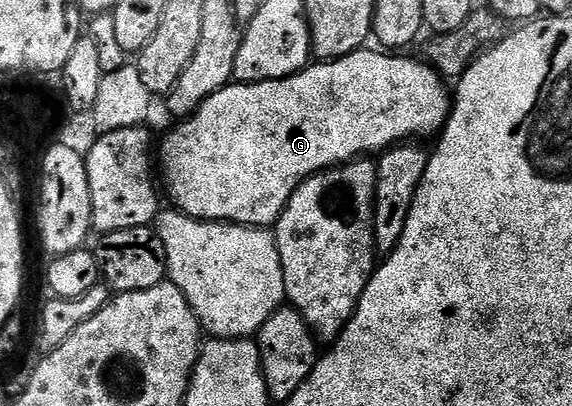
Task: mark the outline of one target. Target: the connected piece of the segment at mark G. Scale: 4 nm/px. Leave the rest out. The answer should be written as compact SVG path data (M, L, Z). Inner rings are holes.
M365 47L363 49L356 49L350 55L345 57L339 57L336 61L326 61L323 63L309 64L308 68L302 70L301 73L295 73L293 77L283 77L277 81L253 81L251 83L229 83L224 89L220 89L214 95L210 95L210 99L206 99L206 103L202 103L202 107L198 107L198 111L192 114L191 117L181 120L177 129L172 129L168 133L168 138L164 142L159 142L158 145L158 169L164 172L164 181L168 184L168 193L172 196L172 201L177 210L181 213L185 213L188 217L196 217L199 221L227 221L229 223L235 223L238 225L251 225L253 227L272 227L275 226L276 220L282 215L282 211L286 207L288 200L294 195L294 191L299 185L308 177L313 177L315 173L320 173L324 169L332 169L335 165L343 165L345 161L354 161L363 158L365 155L379 155L384 152L385 149L392 148L393 145L401 143L411 142L413 139L424 139L420 137L432 137L435 138L437 134L443 130L444 125L448 121L448 115L452 111L453 98L450 96L449 86L446 84L445 78L433 69L426 60L419 59L415 61L412 57L404 57L408 55L393 55L388 51L379 51L375 53L371 47Z

